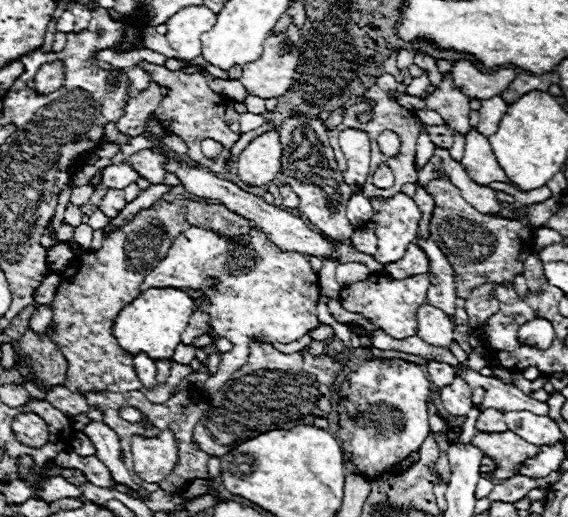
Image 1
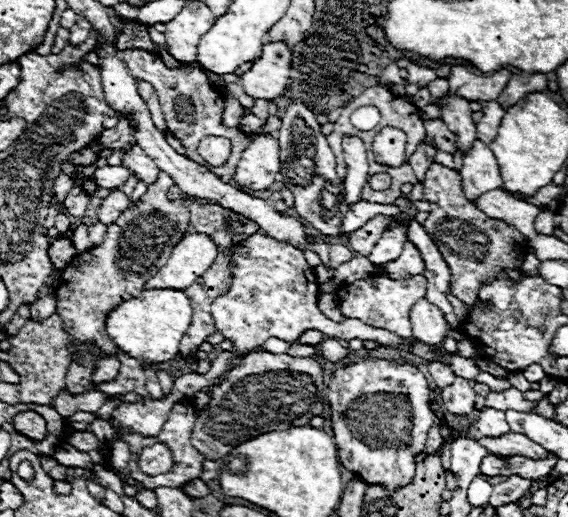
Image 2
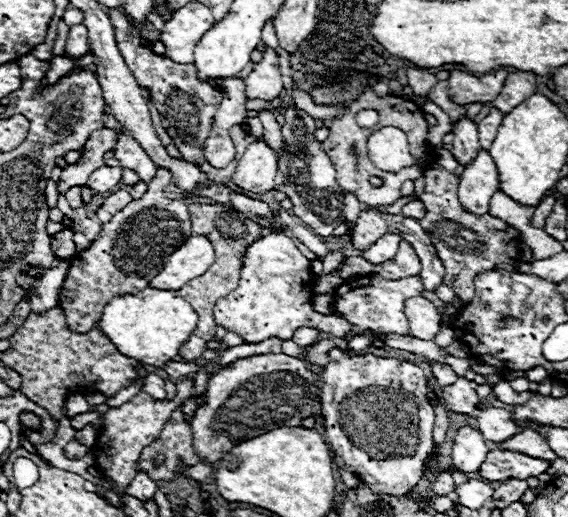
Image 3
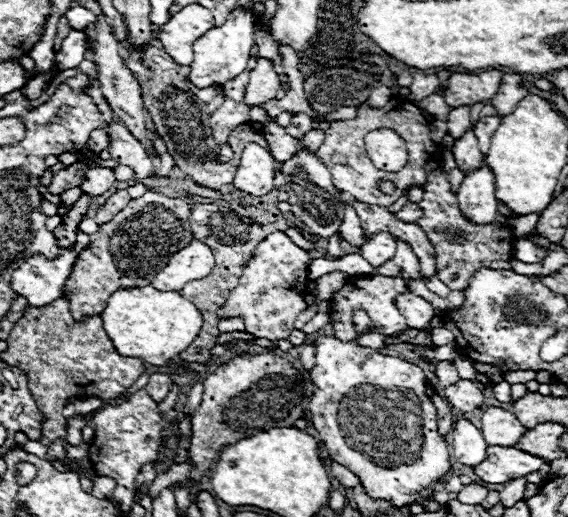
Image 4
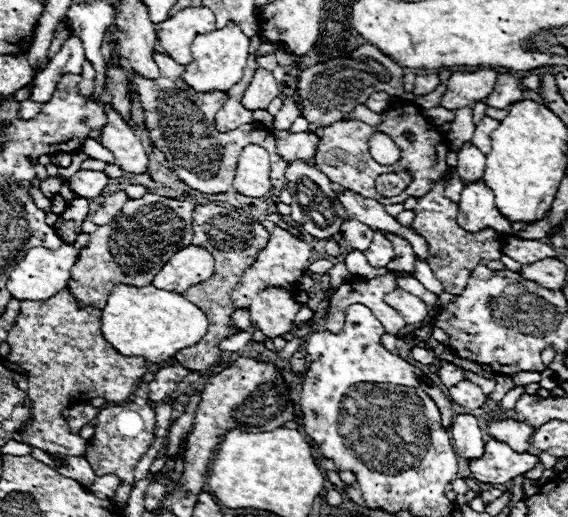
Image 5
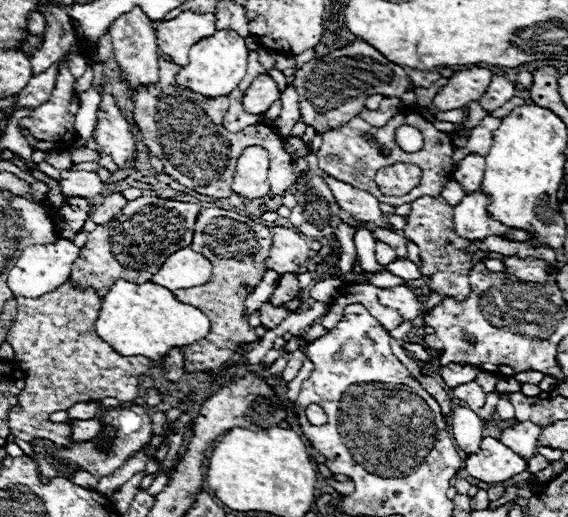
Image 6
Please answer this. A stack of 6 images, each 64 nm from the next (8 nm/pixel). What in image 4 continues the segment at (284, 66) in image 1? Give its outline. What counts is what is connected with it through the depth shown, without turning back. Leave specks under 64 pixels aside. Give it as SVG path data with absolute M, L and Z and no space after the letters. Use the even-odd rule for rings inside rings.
M260 58L256 68L250 72L250 84L246 88L244 102L250 108L264 104L264 102L276 98L278 86L280 86L280 82L278 82L278 74L272 68L272 60Z

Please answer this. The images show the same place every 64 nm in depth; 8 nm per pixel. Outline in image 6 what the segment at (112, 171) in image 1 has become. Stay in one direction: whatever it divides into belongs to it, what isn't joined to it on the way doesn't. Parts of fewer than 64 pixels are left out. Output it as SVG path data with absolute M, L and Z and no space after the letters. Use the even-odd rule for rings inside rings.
M62 170L60 172L60 180L58 180L60 192L64 196L82 196L92 200L94 196L100 194L102 190L102 182L96 176L96 172L86 172L86 170Z

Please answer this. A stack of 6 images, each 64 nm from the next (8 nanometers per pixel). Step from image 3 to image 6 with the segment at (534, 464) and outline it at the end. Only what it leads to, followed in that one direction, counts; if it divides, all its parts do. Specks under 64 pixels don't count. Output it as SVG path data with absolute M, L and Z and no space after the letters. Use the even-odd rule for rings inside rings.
M482 438L480 450L476 454L466 456L466 470L482 480L482 482L504 482L512 478L514 474L524 472L528 466L528 460L520 458L516 452L512 452L508 446L504 446L496 438Z

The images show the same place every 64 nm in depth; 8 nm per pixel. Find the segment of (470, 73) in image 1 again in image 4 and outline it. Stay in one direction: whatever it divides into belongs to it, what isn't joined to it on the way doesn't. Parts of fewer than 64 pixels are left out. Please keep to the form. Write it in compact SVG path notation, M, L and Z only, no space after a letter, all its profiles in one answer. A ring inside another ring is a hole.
M486 70L480 74L452 74L446 86L446 104L458 108L490 100L498 92L500 78L500 70Z

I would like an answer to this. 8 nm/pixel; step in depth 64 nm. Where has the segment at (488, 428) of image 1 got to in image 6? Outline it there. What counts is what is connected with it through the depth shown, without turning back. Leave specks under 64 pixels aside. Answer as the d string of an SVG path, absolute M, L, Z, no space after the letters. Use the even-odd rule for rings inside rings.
M518 422L502 432L500 442L504 442L508 448L512 448L522 458L530 460L536 456L540 432L542 432L542 426L534 422Z

